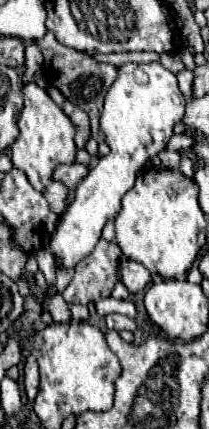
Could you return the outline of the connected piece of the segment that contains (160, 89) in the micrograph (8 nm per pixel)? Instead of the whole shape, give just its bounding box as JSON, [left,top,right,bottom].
[49,61,185,267]

